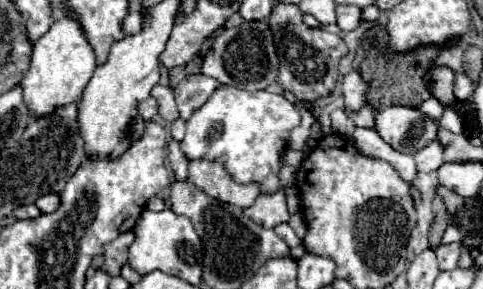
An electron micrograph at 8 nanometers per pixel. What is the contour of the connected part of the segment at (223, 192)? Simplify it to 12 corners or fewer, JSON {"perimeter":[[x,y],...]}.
{"perimeter":[[193,160],[189,182],[211,198],[249,208],[257,184],[235,184],[215,160]]}

